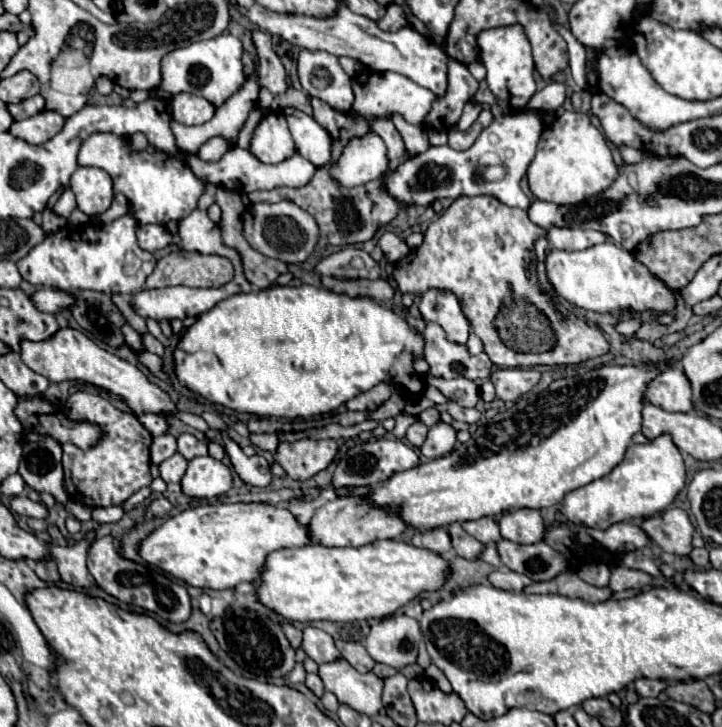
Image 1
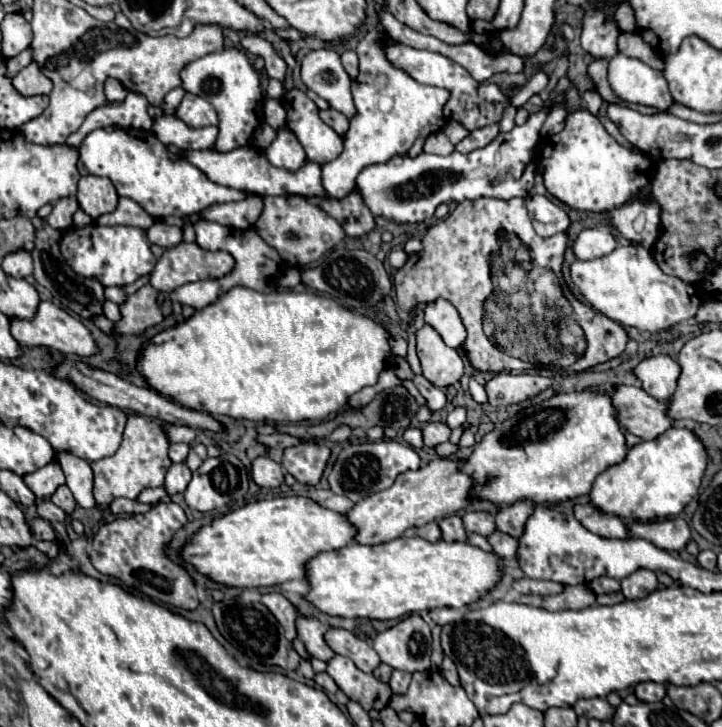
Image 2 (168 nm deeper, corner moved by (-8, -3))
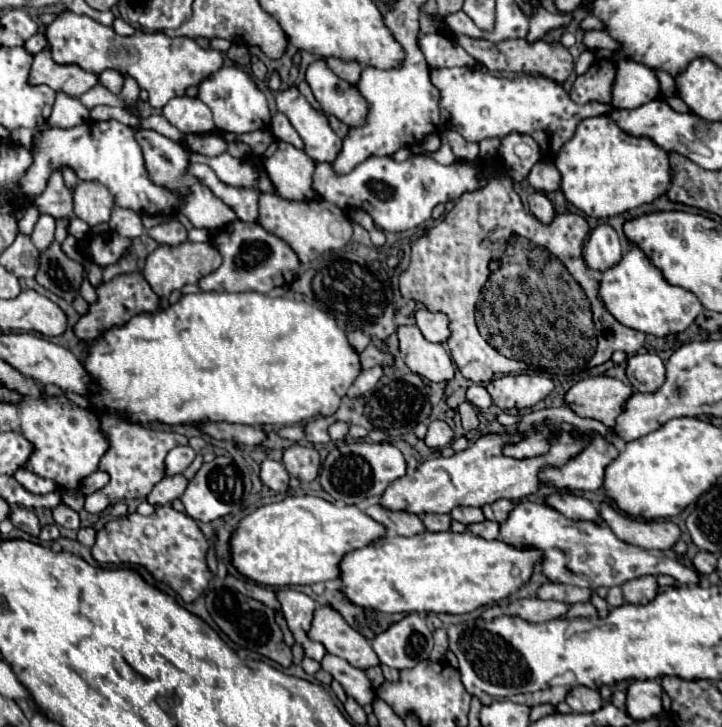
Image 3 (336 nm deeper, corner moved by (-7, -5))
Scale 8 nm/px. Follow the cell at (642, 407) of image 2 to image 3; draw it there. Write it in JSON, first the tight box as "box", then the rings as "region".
{"box":[564,375,632,427],"region":[[[598,375],[574,383],[564,395],[564,401],[576,415],[590,417],[608,427],[614,427],[622,405],[630,395],[632,387],[614,377]]]}

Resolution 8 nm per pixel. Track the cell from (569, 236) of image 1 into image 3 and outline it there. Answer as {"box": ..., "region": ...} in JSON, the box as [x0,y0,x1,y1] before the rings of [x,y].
{"box":[584,225,622,271],"region":[[[600,225],[590,233],[584,247],[584,259],[594,271],[606,271],[622,259],[618,235],[610,225]]]}

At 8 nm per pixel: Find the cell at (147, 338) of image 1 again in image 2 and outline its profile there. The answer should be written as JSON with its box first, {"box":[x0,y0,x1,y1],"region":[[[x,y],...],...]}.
{"box":[117,285,163,335],"region":[[[145,285],[135,295],[129,295],[127,303],[121,305],[123,319],[117,325],[117,331],[123,335],[143,335],[147,329],[157,327],[163,321],[163,315],[155,303],[157,291],[151,285]]]}

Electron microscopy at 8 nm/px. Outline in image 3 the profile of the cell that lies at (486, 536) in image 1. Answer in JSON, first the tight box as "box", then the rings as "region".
{"box":[450,507,484,525],"region":[[[454,507],[454,511],[450,513],[452,519],[468,525],[468,523],[478,523],[484,521],[484,513],[478,507]]]}

